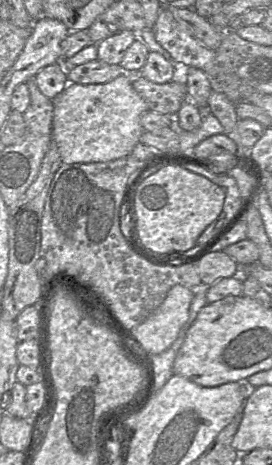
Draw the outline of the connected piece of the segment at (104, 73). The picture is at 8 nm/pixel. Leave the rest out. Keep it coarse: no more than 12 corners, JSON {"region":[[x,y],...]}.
{"region":[[98,59],[67,70],[68,82],[103,84],[119,76],[133,82],[141,70]]}

